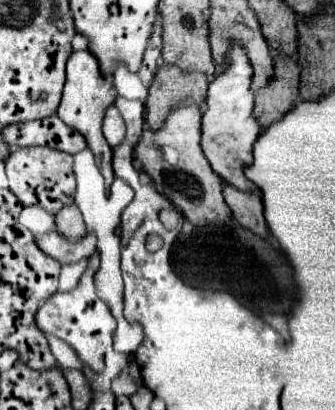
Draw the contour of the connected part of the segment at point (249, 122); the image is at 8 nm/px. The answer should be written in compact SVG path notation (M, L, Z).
M233 46L227 68L213 78L207 92L207 112L203 114L201 148L211 168L223 178L223 182L235 186L241 192L255 192L255 184L243 174L243 168L253 164L253 144L261 132L253 116L253 92L251 92L253 68L241 46Z

